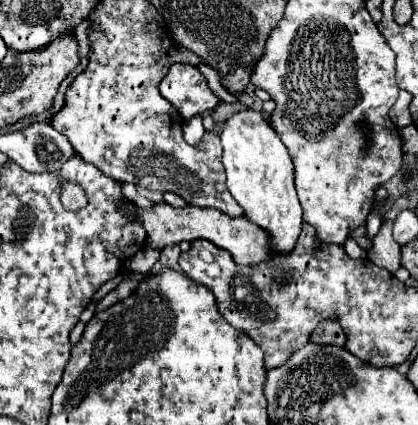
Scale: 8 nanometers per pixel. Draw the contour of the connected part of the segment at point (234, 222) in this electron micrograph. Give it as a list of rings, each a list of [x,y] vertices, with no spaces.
[[[122,198],[118,202],[120,212],[134,216],[146,230],[148,234],[148,244],[154,250],[162,250],[164,246],[170,244],[180,244],[182,240],[198,240],[198,238],[206,238],[212,244],[216,244],[218,248],[230,250],[234,262],[238,264],[258,264],[264,260],[270,260],[274,256],[274,252],[270,252],[270,236],[256,224],[252,224],[250,220],[242,218],[230,218],[218,210],[212,208],[198,208],[198,206],[184,206],[184,208],[174,208],[166,202],[160,204],[152,204],[152,208],[140,208],[136,202]]]

